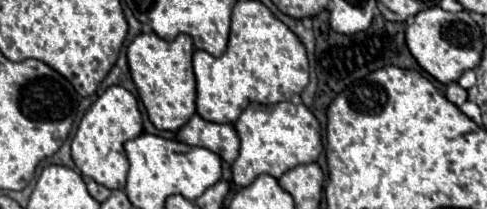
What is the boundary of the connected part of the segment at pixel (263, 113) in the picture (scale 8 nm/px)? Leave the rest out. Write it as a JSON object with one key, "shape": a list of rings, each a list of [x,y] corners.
{"shape":[[[275,103],[275,105],[249,105],[235,123],[235,131],[239,135],[239,157],[231,165],[233,183],[237,187],[251,185],[259,175],[267,173],[279,179],[289,169],[313,163],[323,145],[321,145],[321,127],[313,113],[303,103]]]}

